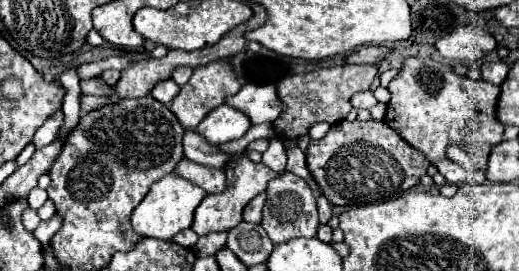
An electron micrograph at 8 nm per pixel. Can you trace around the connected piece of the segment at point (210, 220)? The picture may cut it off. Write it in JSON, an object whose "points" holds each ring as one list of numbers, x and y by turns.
{"points":[[241,157,239,161,231,163,227,169,225,169,225,175,227,175,227,189,223,193,217,193,217,195,207,195,201,205,197,207,195,211,195,219,193,219,193,225,191,229,197,233,197,235,207,235,207,233,213,233,213,231,229,231,233,229,235,225,239,225,243,221,241,213,243,213,243,207,259,193,263,193,267,189,267,183,271,179,277,177,275,171,271,171,267,165,263,163,253,163,249,161,247,157]]}

